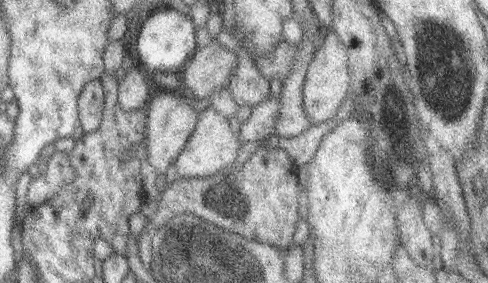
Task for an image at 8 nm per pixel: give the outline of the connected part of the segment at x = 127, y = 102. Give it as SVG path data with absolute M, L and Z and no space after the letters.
M128 69L127 73L120 73L116 95L122 114L135 115L136 109L146 106L148 95L145 77L137 69Z

